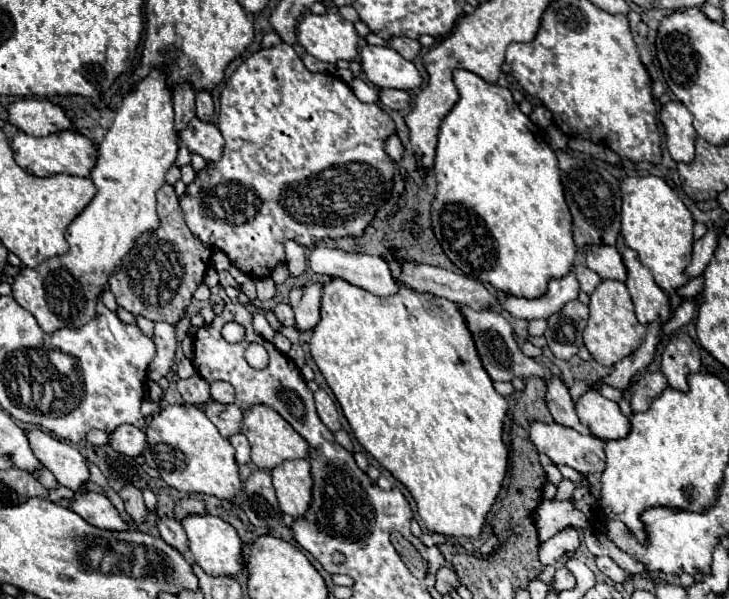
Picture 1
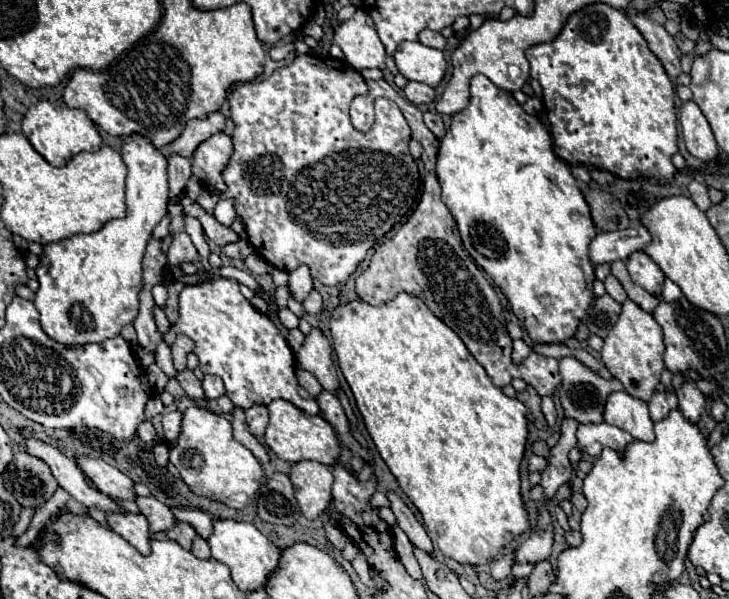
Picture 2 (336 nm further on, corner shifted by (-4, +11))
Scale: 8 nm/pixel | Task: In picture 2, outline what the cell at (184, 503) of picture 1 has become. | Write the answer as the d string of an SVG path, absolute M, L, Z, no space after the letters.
M177 522L177 526L167 530L163 534L163 538L177 542L185 550L191 550L191 544L193 544L193 538L195 538L195 530L189 524L185 524L185 522Z

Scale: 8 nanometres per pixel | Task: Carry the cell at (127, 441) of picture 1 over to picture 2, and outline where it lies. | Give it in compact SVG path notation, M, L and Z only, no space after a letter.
M173 410L173 412L163 414L163 434L165 434L165 440L169 444L175 444L177 438L179 438L181 418L183 418L183 414L179 410Z

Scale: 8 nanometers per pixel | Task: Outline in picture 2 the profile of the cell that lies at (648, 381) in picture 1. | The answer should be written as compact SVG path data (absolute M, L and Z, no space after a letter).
M655 392L653 398L649 400L649 412L651 412L651 420L659 422L663 420L671 410L677 410L677 396L675 394L667 394L667 392Z

